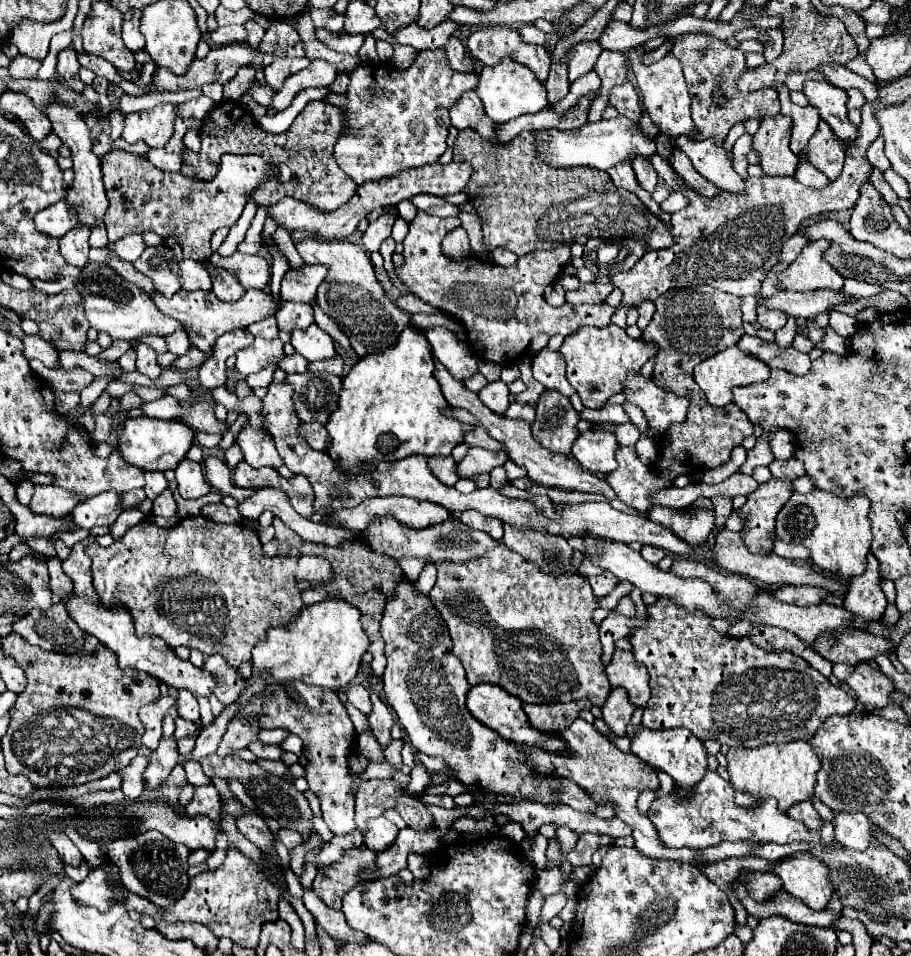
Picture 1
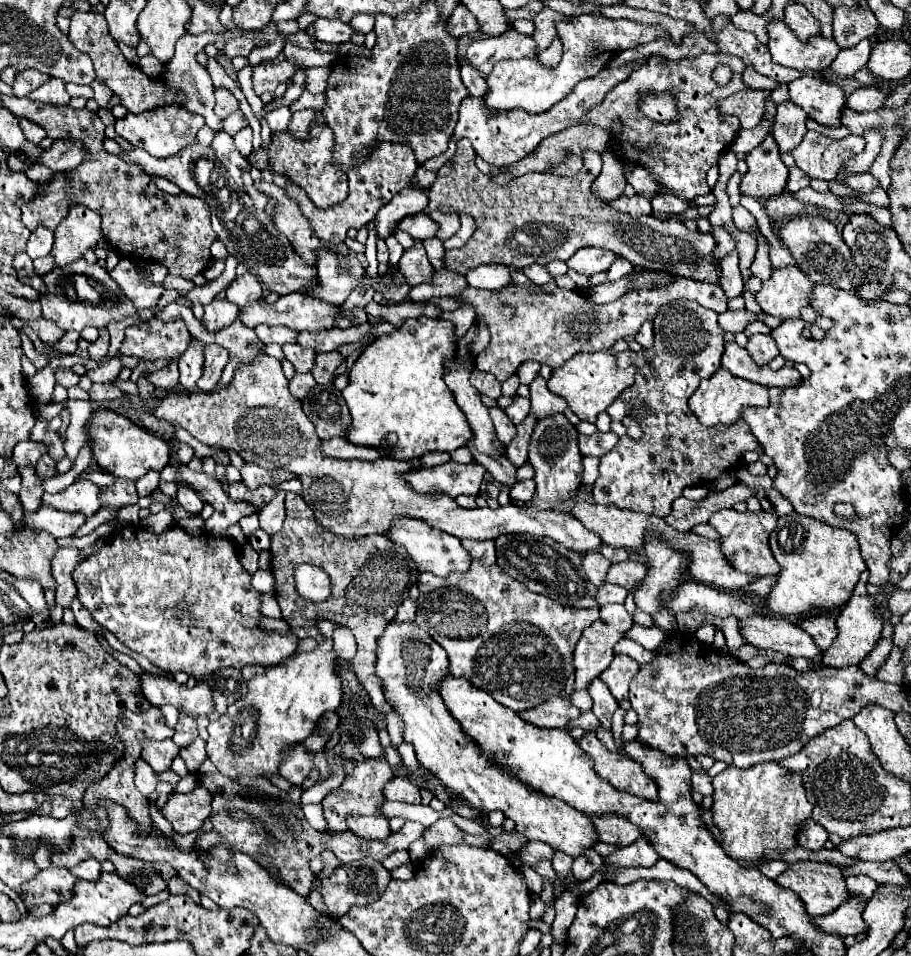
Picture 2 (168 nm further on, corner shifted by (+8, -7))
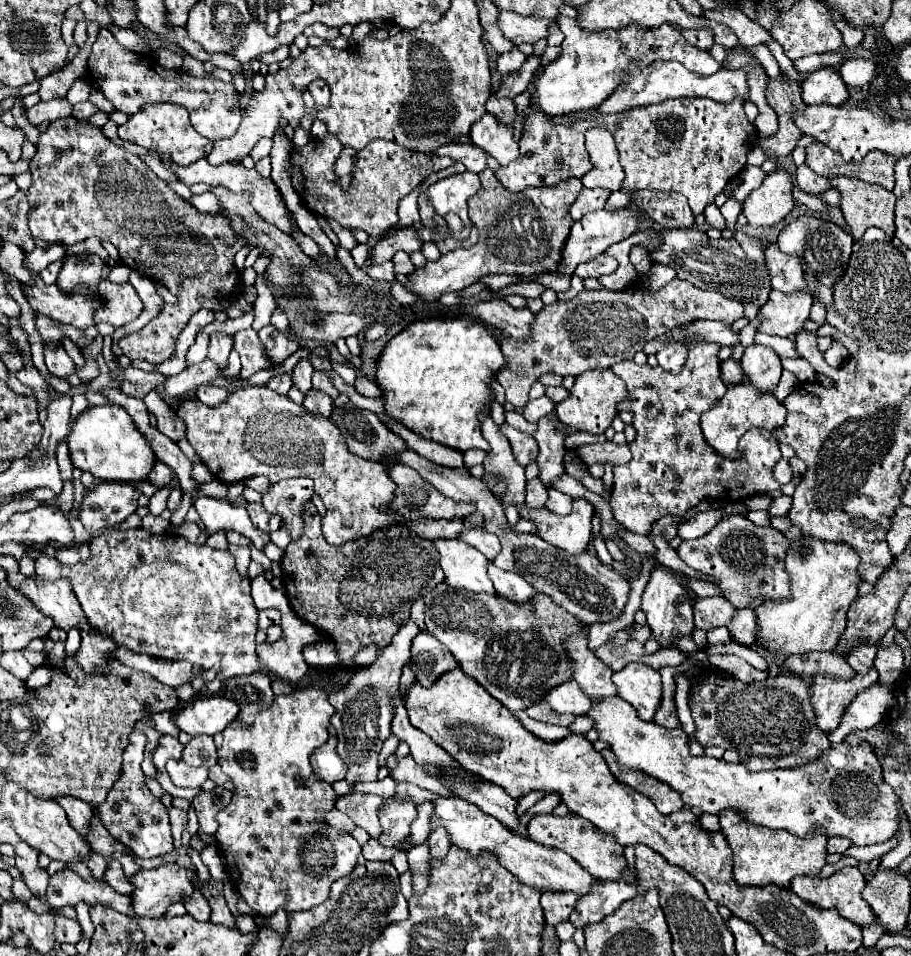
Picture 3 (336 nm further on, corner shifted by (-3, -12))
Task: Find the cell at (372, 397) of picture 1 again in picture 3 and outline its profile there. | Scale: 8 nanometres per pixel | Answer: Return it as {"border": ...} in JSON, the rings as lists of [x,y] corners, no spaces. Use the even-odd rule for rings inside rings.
{"border":[[[453,317],[453,319],[425,319],[413,321],[395,337],[391,337],[377,359],[375,383],[383,393],[385,415],[401,421],[407,429],[423,439],[431,439],[461,453],[469,449],[489,451],[489,443],[479,429],[479,411],[489,411],[489,385],[491,377],[505,365],[499,343],[485,331],[479,321]]]}

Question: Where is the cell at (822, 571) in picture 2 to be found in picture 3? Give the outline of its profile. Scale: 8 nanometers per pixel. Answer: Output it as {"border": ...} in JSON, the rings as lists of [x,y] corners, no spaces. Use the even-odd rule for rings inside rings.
{"border":[[[799,535],[795,541],[789,543],[785,553],[785,569],[791,575],[791,599],[779,599],[779,601],[765,601],[755,609],[757,613],[757,643],[771,649],[775,655],[789,657],[789,655],[801,655],[803,659],[811,651],[833,651],[837,641],[841,639],[847,623],[847,611],[859,597],[859,583],[861,575],[857,571],[861,559],[859,553],[845,545],[845,543],[829,543],[821,539],[813,539],[809,535]]]}

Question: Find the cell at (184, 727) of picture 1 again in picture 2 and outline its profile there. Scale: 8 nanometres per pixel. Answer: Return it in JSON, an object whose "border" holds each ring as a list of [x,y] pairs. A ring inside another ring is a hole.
{"border":[[[198,738],[198,742],[194,744],[194,746],[190,746],[190,748],[184,748],[184,750],[180,750],[180,756],[182,756],[182,760],[186,762],[186,766],[188,766],[188,770],[194,774],[196,770],[198,770],[198,766],[206,760],[206,750],[204,750],[204,740],[200,740]]]}

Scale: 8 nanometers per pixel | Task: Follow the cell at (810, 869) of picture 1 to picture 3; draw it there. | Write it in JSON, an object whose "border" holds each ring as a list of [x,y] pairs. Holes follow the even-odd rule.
{"border":[[[843,867],[839,869],[837,873],[833,873],[829,879],[819,879],[819,877],[795,877],[791,881],[791,889],[801,897],[805,899],[807,903],[813,903],[821,909],[837,909],[839,915],[843,919],[849,919],[851,923],[857,923],[861,927],[865,925],[871,925],[875,923],[873,919],[873,911],[871,907],[867,905],[867,901],[861,897],[861,891],[865,887],[865,879],[861,875],[861,871],[857,867]]]}

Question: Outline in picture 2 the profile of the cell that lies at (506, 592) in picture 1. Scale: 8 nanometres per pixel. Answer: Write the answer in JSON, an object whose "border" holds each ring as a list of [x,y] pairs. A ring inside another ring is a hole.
{"border":[[[472,560],[466,574],[454,572],[446,578],[438,578],[430,572],[422,572],[418,590],[420,596],[416,600],[418,612],[414,622],[448,652],[452,676],[470,680],[476,688],[486,690],[496,702],[514,712],[534,708],[552,696],[560,696],[564,680],[574,672],[574,646],[582,636],[582,630],[598,618],[598,608],[582,610],[562,606],[546,596],[530,592],[522,582],[510,578],[498,564],[486,568],[478,560]]]}

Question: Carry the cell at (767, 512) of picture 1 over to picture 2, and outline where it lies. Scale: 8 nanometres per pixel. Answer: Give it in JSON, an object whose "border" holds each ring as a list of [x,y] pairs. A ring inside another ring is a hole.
{"border":[[[732,508],[728,510],[718,510],[710,516],[708,524],[720,534],[720,548],[724,558],[730,562],[730,566],[734,566],[734,570],[744,572],[744,574],[752,574],[756,578],[762,576],[774,576],[780,572],[778,562],[774,560],[770,546],[768,546],[768,536],[776,526],[778,516],[770,514],[770,512],[736,512]]]}

